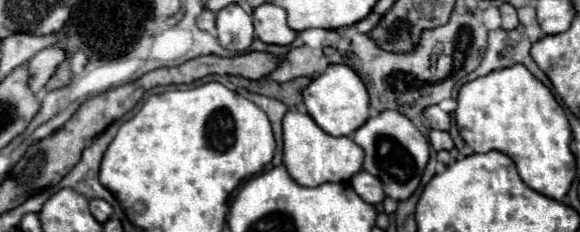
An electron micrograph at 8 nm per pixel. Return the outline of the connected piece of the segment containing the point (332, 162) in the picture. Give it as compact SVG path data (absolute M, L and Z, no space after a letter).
M289 110L283 117L283 143L283 165L287 167L289 175L303 187L317 187L319 183L327 181L349 181L363 169L363 149L357 143L353 143L351 137L333 137L325 133L304 110Z

